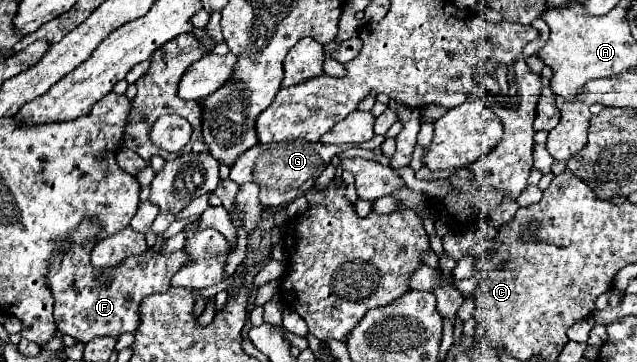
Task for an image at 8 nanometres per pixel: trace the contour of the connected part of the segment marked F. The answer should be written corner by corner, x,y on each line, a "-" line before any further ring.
97,217
83,219
79,227
69,237
69,251
53,253
49,259
49,277
45,277
47,287
53,295
53,317
57,329
63,335
71,335
77,341
89,343
95,337
119,337
123,333
135,331
141,323
139,315
125,315
125,307
131,313
137,313
141,301
153,293
165,293
171,287
171,277
185,265
189,265
189,255
179,249
175,253
153,251
151,247
135,257
127,257
117,267
95,269
89,261
91,249
97,243
101,225

